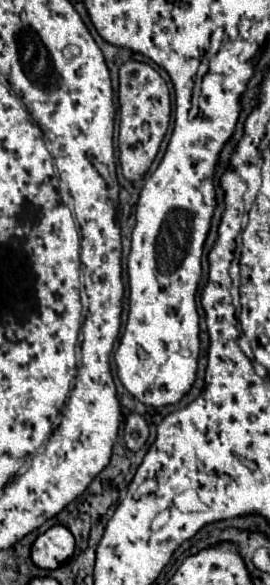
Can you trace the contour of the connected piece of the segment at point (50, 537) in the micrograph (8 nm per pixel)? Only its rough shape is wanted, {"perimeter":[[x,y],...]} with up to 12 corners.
{"perimeter":[[64,525],[50,527],[32,545],[32,561],[58,569],[74,553]]}

